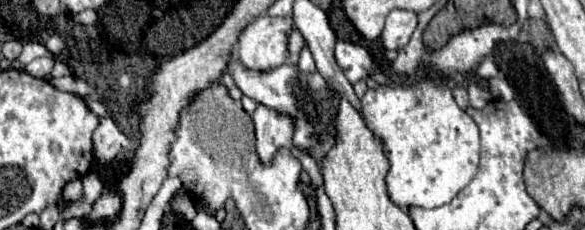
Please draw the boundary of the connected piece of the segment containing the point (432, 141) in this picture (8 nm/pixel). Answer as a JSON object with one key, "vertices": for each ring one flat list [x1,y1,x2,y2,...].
{"vertices":[[421,81,409,89,367,89,361,105,365,123,383,143,383,153,391,165,385,181,395,205,403,209,413,205,441,207,475,177,479,165,479,129,455,103,449,87]]}

